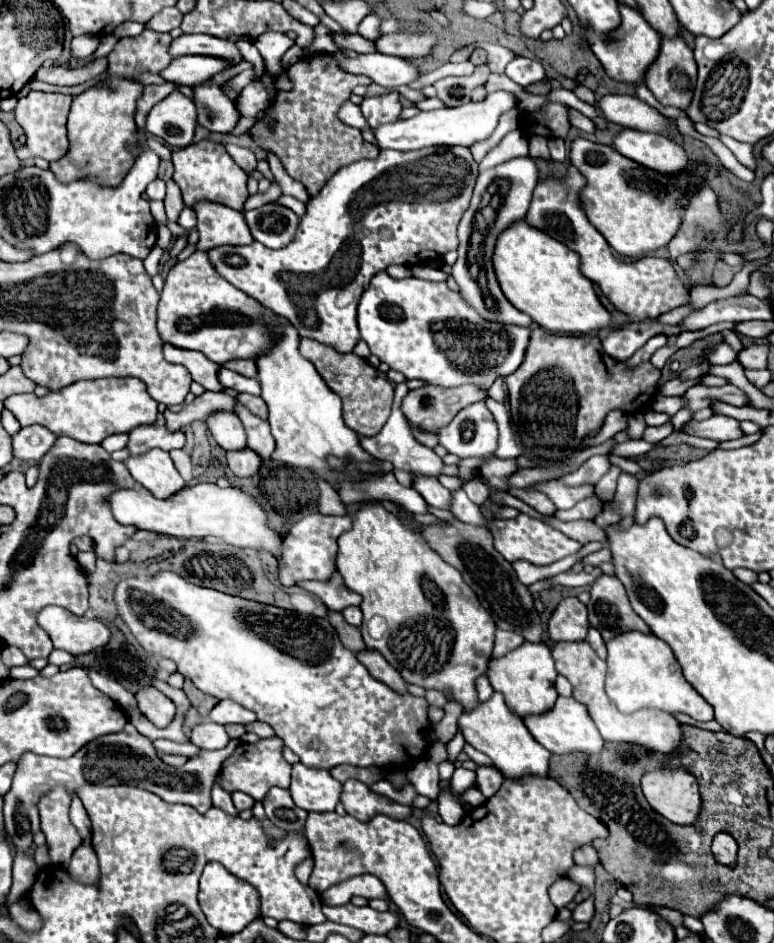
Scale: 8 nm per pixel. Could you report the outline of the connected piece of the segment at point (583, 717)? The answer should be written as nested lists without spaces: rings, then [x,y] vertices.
[[[560,696],[550,712],[540,714],[540,716],[528,716],[524,720],[524,724],[528,726],[532,736],[544,748],[548,748],[552,754],[574,754],[574,752],[598,754],[604,748],[604,740],[602,740],[596,724],[590,720],[590,714],[586,712],[586,706],[576,702],[574,698],[562,698]]]

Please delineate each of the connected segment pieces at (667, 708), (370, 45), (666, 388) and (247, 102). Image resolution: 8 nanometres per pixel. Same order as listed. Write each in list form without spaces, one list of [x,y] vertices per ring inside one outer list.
[[[626,632],[610,640],[608,644],[608,674],[606,694],[616,702],[620,712],[636,712],[642,708],[654,708],[668,714],[688,714],[696,722],[708,722],[714,718],[710,704],[686,682],[680,664],[676,662],[670,646],[654,634]]]
[[[332,34],[332,40],[336,46],[340,48],[348,48],[348,50],[354,50],[354,52],[360,52],[360,54],[368,54],[368,52],[378,52],[376,50],[376,44],[358,36],[358,34]]]
[[[704,375],[695,379],[687,379],[687,380],[682,380],[679,376],[675,377],[666,382],[665,384],[659,386],[658,392],[659,394],[666,397],[682,396],[684,395],[686,390],[688,390],[688,388],[698,384],[703,376]]]
[[[248,84],[240,94],[238,94],[238,104],[236,110],[246,116],[246,118],[254,118],[258,120],[258,112],[264,110],[268,106],[268,92],[264,90],[264,86],[258,84]]]

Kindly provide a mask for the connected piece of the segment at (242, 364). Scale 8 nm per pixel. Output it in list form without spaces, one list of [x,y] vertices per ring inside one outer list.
[[[232,360],[232,362],[226,362],[224,366],[242,376],[250,376],[250,378],[256,378],[256,374],[258,374],[254,360]]]

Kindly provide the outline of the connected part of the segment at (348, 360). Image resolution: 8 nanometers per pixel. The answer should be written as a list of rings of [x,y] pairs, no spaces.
[[[302,338],[300,354],[316,366],[316,370],[320,372],[324,382],[330,386],[330,390],[334,390],[342,398],[346,424],[350,424],[350,428],[356,430],[360,436],[376,436],[392,412],[392,400],[394,400],[392,382],[384,374],[380,374],[376,368],[372,368],[368,364],[368,360],[364,360],[352,352],[342,354],[336,348],[318,344],[318,340]]]

